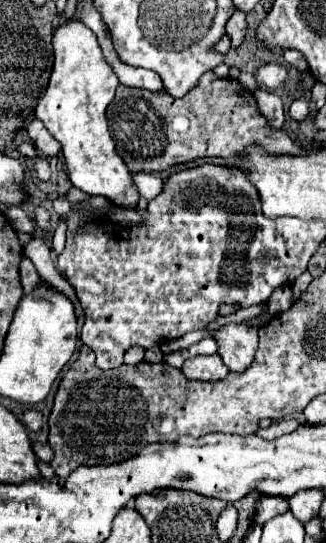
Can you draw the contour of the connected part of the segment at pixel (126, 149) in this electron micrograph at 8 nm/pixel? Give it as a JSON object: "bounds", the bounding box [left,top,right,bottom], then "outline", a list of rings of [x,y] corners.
{"bounds":[107,70,307,172],"outline":[[[209,70],[197,86],[183,98],[171,98],[165,90],[149,92],[143,88],[117,86],[117,94],[107,108],[111,136],[119,156],[127,162],[131,172],[161,172],[175,164],[193,162],[197,158],[215,156],[235,160],[249,144],[259,144],[273,154],[305,154],[307,150],[295,146],[285,130],[265,128],[267,120],[259,112],[255,96],[239,86],[237,80],[219,78]]]}

